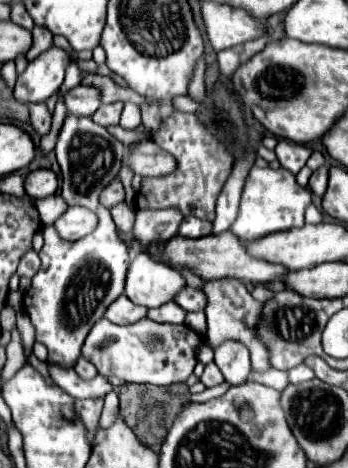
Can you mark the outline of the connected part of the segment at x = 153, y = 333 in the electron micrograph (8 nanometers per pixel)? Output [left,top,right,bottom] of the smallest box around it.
[83,318,201,386]

